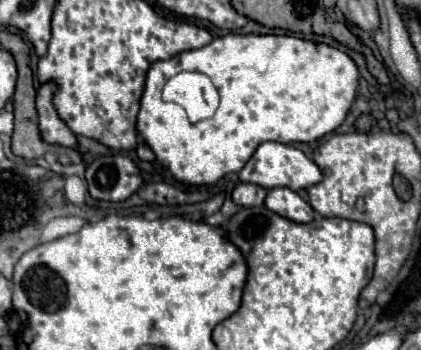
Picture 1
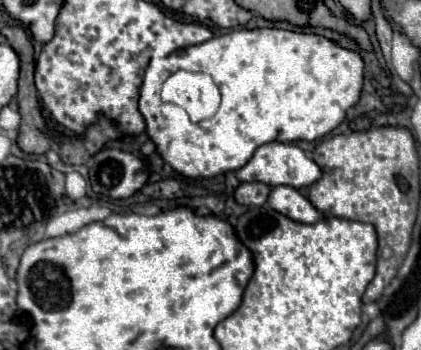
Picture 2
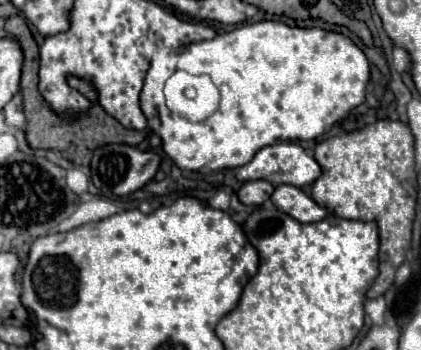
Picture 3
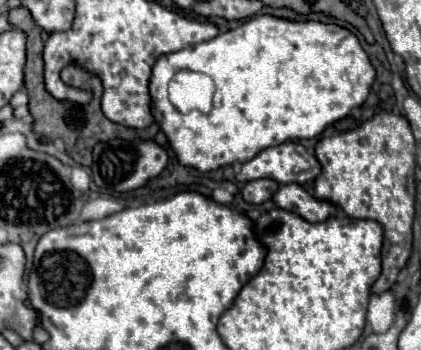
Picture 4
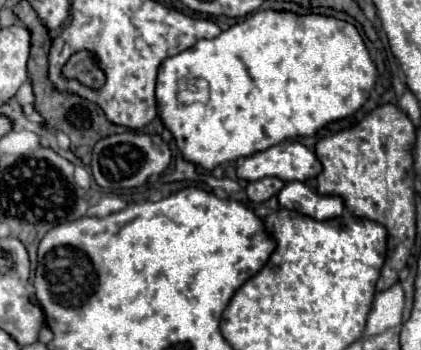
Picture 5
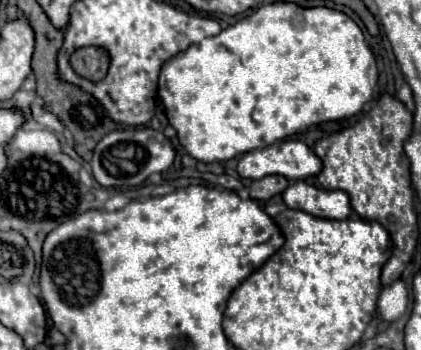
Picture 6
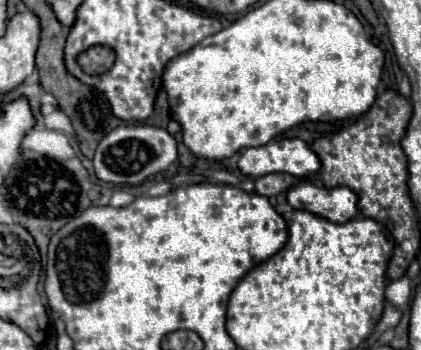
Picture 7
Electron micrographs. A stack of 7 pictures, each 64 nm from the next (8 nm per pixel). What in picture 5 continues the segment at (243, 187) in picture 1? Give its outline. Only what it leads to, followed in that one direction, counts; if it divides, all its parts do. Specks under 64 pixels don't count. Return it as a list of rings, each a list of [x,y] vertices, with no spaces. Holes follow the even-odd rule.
[[[260,178],[260,180],[248,182],[246,196],[250,202],[266,202],[268,198],[276,196],[282,186],[284,186],[284,182],[278,178]]]

